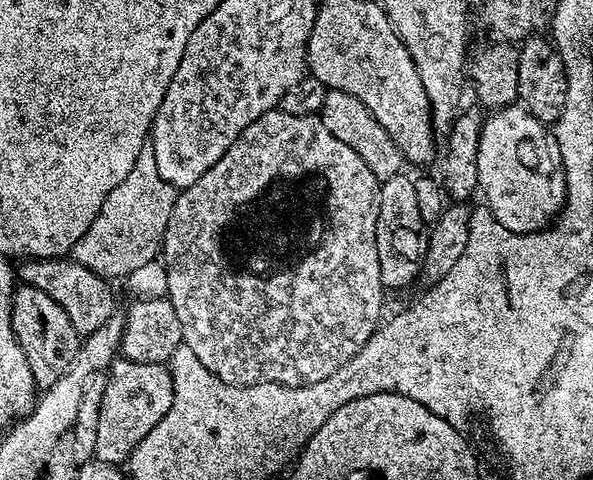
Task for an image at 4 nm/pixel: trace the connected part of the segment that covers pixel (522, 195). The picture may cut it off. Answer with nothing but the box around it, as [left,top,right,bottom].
[478,104,564,233]

